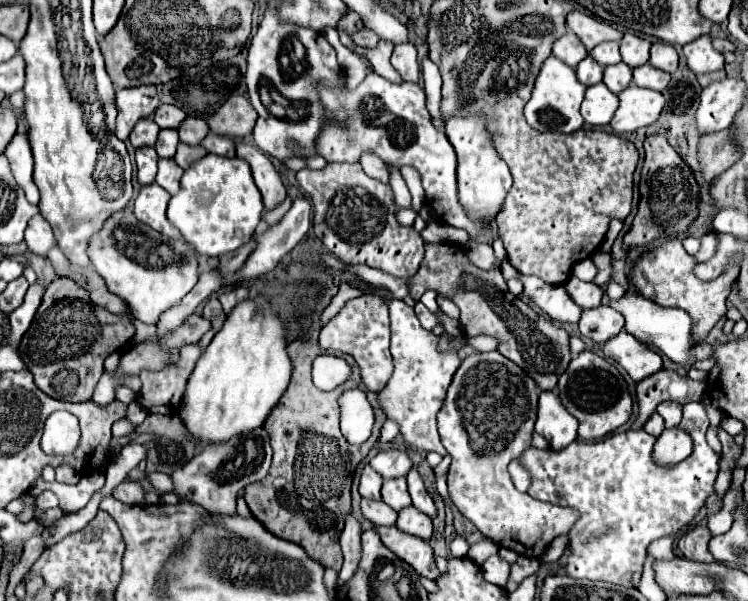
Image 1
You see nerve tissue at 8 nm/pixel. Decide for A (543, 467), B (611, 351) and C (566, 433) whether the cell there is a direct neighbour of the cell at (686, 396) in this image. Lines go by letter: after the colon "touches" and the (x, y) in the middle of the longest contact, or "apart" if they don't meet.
A: touches (692, 401)
B: touches (649, 375)
C: apart

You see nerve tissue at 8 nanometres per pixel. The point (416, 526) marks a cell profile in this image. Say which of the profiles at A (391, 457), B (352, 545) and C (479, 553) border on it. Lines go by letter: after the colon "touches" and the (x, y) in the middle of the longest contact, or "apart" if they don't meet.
A: apart
B: apart
C: apart

